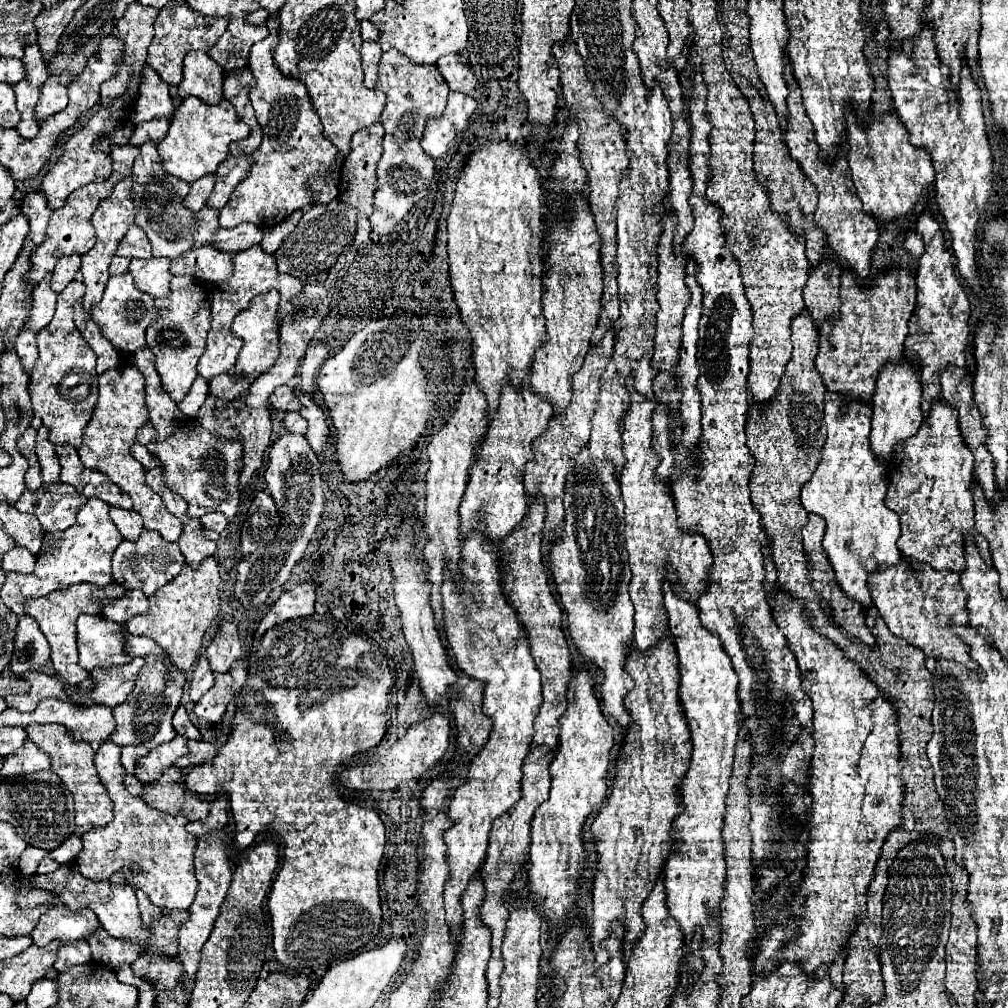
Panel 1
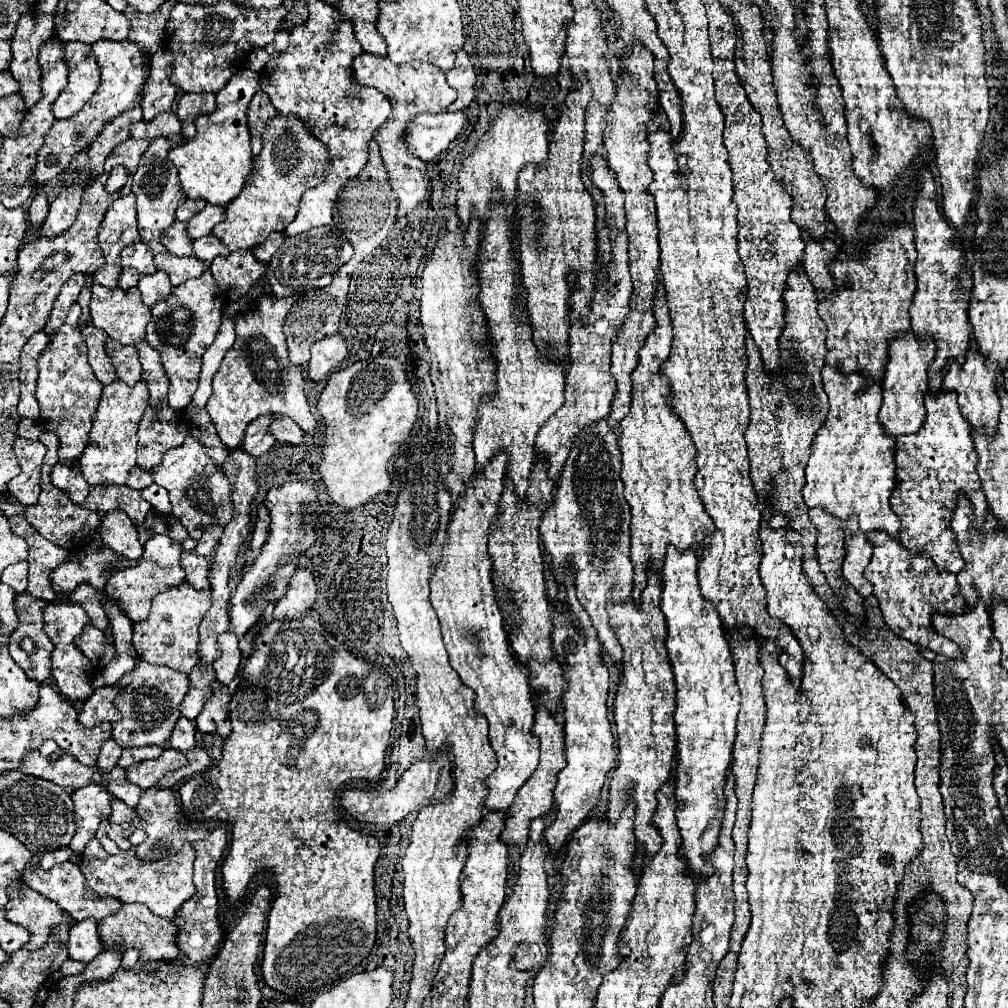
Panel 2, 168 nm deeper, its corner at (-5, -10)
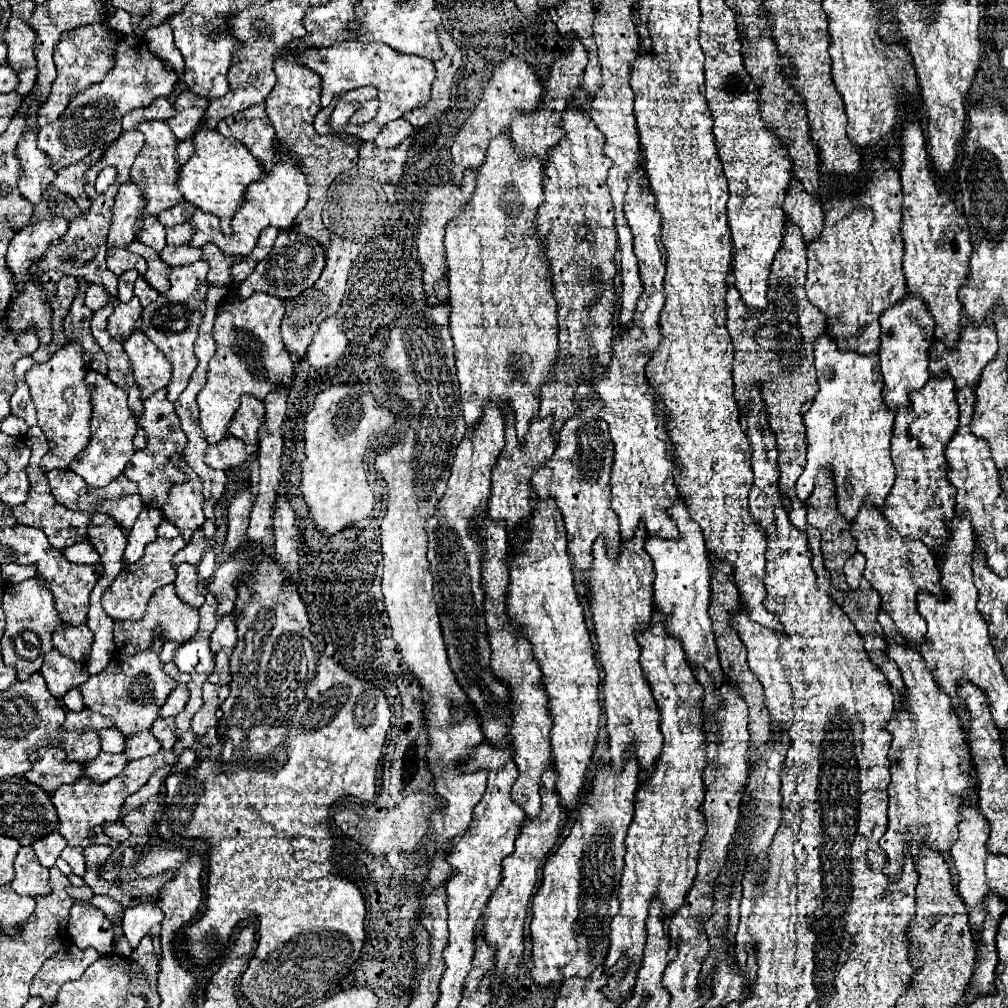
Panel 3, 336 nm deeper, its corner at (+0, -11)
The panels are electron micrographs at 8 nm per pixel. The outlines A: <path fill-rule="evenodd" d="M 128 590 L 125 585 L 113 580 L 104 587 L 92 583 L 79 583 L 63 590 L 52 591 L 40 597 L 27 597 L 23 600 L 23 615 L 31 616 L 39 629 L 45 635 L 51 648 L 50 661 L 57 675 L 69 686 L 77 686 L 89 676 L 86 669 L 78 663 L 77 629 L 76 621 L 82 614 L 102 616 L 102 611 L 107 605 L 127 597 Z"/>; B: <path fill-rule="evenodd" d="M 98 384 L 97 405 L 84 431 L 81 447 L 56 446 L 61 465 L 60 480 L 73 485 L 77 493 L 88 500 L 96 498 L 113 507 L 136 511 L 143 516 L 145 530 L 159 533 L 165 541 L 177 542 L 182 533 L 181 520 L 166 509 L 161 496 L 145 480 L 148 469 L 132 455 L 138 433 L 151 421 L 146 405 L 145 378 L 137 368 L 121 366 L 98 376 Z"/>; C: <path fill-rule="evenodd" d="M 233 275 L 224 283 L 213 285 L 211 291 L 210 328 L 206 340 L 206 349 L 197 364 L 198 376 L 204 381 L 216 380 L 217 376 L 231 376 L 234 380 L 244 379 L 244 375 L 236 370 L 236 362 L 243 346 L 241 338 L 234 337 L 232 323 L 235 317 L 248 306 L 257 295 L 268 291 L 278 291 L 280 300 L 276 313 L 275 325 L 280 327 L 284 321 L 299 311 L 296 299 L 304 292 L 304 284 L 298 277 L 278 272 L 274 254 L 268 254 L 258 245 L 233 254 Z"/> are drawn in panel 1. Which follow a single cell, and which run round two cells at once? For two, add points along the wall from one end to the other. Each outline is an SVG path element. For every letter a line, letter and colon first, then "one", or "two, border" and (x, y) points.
A: one
B: two, border (76, 449), (75, 451), (80, 461), (85, 466), (103, 472), (129, 497), (132, 509)
C: one

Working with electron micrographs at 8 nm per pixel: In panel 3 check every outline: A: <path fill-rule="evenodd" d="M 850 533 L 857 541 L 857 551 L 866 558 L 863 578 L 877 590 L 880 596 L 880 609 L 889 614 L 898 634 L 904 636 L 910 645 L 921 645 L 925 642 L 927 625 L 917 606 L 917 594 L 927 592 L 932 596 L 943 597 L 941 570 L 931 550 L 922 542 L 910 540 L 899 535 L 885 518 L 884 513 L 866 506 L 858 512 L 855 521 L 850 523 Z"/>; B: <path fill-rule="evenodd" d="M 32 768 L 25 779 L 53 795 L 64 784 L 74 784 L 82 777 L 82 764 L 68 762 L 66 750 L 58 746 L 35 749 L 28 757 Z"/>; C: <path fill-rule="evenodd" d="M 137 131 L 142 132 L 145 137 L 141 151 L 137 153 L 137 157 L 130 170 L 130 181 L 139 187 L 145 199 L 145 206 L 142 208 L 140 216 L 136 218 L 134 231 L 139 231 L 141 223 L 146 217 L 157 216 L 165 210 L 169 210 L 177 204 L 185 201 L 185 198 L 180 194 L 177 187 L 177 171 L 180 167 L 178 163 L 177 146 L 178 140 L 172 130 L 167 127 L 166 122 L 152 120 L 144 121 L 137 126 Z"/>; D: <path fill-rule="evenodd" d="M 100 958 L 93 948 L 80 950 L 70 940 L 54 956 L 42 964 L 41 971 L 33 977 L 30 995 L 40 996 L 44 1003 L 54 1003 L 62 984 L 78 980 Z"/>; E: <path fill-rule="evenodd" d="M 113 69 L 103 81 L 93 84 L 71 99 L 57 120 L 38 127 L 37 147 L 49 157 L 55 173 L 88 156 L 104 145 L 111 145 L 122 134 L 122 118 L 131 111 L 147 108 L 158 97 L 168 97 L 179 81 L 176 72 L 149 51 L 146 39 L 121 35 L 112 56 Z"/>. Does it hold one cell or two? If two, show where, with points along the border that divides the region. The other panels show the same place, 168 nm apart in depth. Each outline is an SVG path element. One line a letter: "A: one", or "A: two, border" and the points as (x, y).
A: one
B: one
C: one
D: one
E: one

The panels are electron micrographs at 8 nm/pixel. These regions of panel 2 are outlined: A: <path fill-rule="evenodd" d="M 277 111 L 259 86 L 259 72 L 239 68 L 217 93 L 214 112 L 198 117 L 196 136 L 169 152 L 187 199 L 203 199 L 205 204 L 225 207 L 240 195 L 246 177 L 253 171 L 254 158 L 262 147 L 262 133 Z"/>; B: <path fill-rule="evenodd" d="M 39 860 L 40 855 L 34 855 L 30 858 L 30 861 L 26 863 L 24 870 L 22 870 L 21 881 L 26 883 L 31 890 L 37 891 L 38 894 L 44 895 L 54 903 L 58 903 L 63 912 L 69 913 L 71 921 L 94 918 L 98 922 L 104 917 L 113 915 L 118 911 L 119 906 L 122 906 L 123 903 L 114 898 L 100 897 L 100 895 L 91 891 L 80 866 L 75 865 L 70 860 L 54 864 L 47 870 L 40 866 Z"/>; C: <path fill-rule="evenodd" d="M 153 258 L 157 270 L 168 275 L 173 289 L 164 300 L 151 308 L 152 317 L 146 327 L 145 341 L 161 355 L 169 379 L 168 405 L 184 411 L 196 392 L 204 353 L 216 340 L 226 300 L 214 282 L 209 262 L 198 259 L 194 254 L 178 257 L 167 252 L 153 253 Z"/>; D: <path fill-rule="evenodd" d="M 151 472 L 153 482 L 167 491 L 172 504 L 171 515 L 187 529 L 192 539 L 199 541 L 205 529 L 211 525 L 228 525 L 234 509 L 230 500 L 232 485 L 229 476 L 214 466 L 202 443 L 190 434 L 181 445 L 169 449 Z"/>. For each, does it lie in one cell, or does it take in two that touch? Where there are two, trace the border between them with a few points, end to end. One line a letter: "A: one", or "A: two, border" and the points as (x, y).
A: two, border (260, 90), (249, 100), (245, 113), (246, 125), (250, 135), (250, 150), (253, 158)
B: one
C: two, border (208, 266), (199, 275), (187, 278), (173, 288)
D: one

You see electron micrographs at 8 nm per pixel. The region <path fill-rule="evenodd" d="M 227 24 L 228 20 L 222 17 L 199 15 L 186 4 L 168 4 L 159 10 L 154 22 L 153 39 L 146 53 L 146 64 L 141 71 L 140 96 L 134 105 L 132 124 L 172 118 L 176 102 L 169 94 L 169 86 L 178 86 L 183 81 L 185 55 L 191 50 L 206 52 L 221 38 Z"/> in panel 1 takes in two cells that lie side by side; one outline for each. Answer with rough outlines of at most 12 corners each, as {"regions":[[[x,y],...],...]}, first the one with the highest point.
{"regions":[[[168,4],[154,22],[146,66],[183,81],[188,51],[206,52],[228,20]],[[151,67],[141,71],[132,124],[170,120],[176,102]]]}

